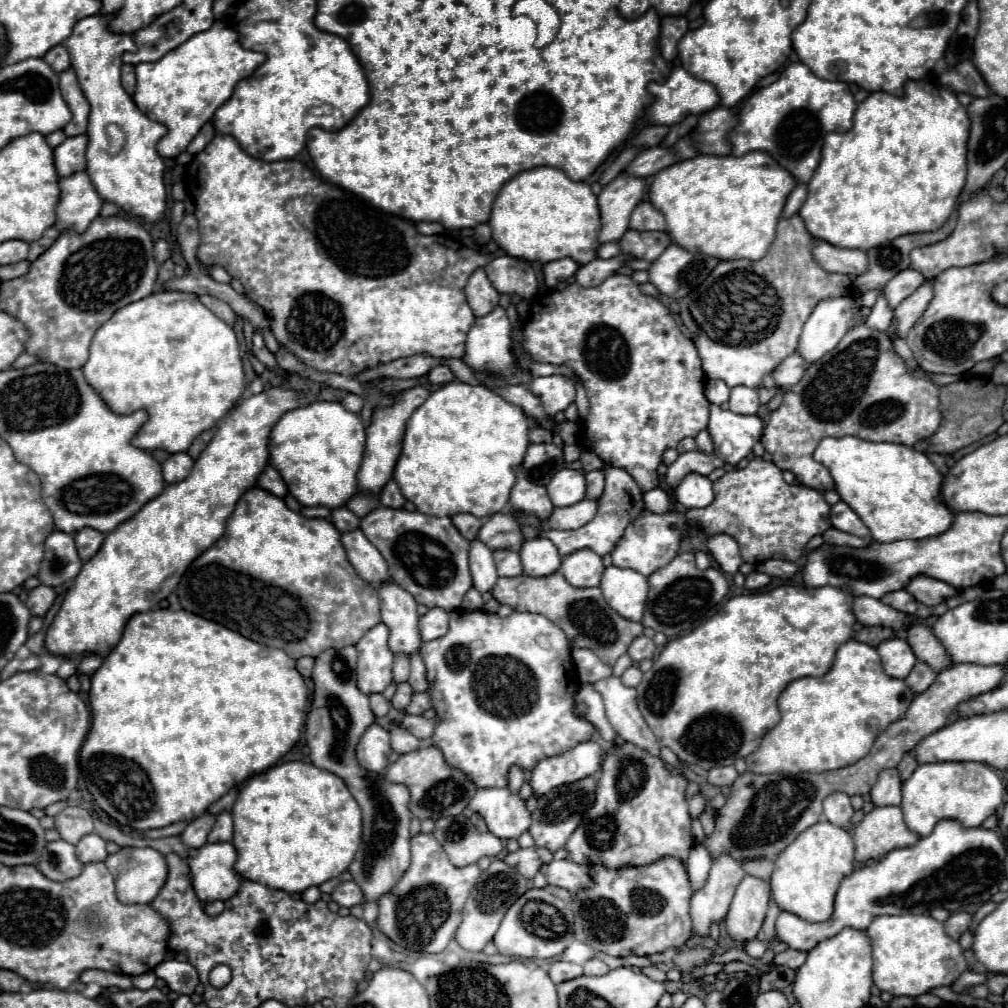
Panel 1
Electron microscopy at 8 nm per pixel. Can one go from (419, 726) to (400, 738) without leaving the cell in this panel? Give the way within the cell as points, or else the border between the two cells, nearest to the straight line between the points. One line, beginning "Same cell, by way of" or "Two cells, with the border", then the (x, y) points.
Two cells, with the border (399, 720), (400, 724), (404, 726), (405, 729), (408, 729), (415, 737), (417, 737), (418, 740), (424, 741), (426, 744)

